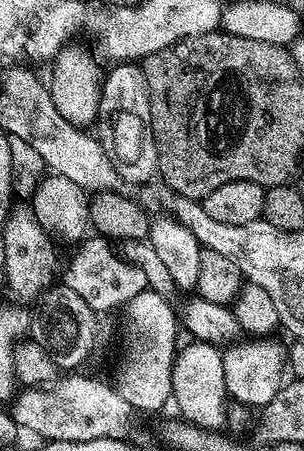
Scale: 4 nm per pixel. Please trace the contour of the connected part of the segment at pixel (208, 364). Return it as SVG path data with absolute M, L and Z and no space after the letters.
M197 341L189 342L190 345L184 346L177 352L173 363L172 381L172 401L177 405L181 418L189 421L193 425L198 425L204 429L217 430L225 424L226 406L228 404L228 394L224 381L224 369L221 350L211 343Z

